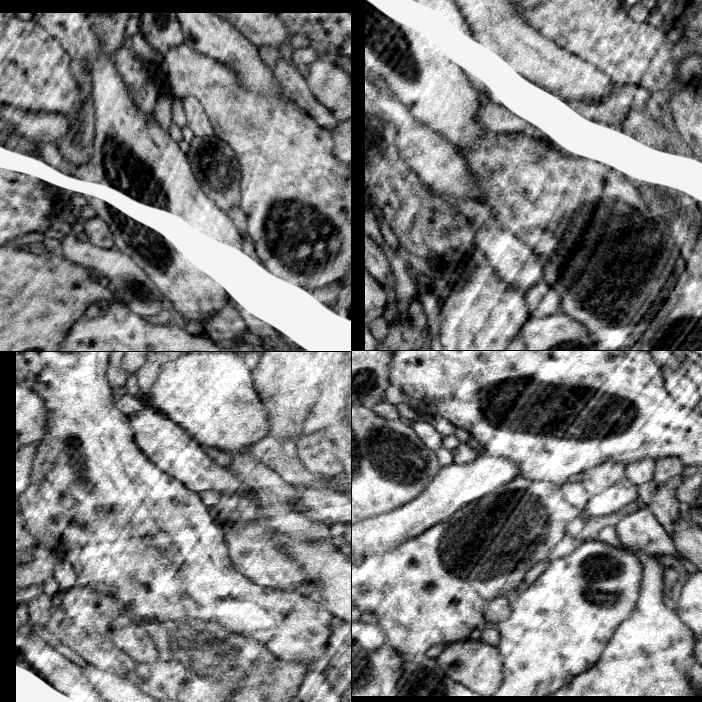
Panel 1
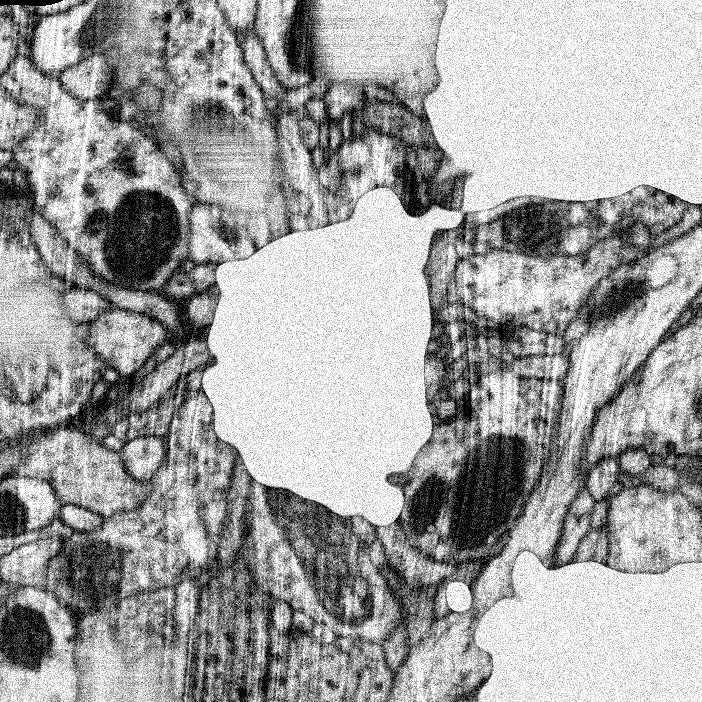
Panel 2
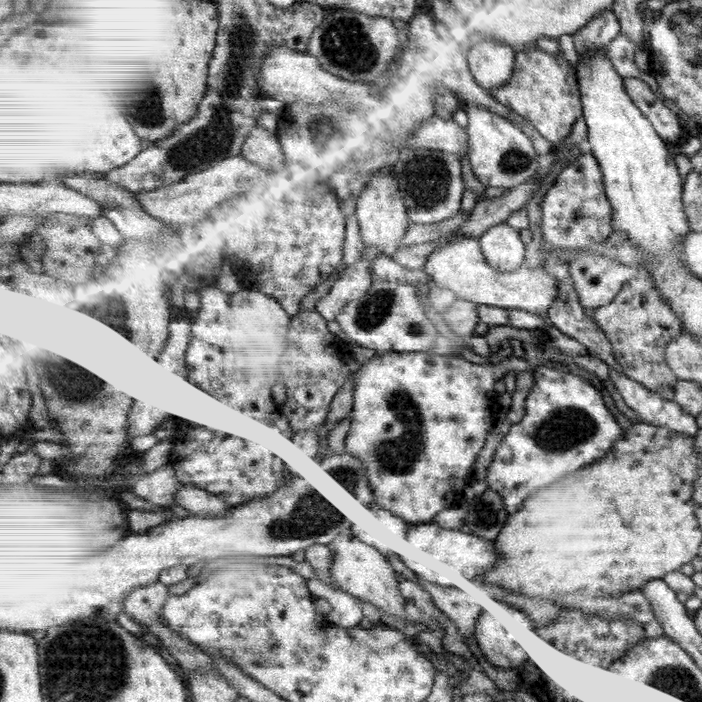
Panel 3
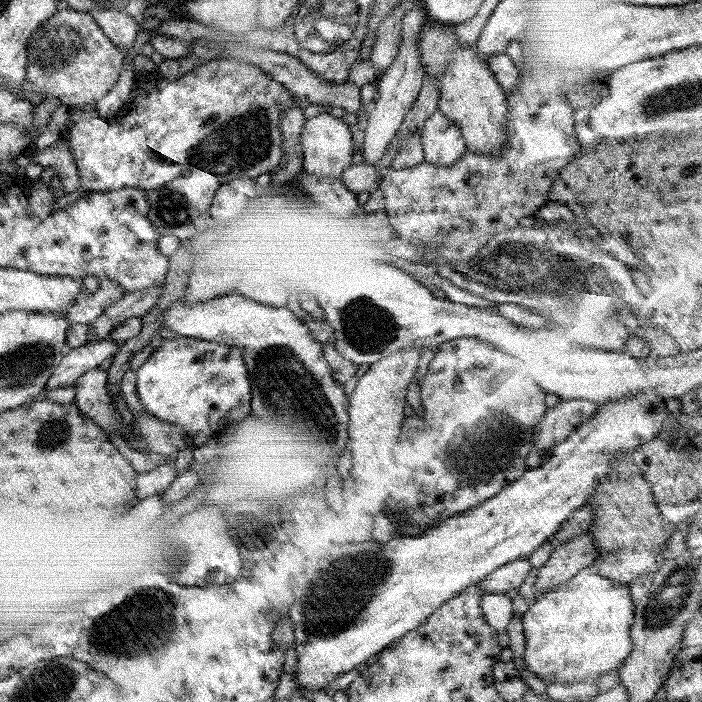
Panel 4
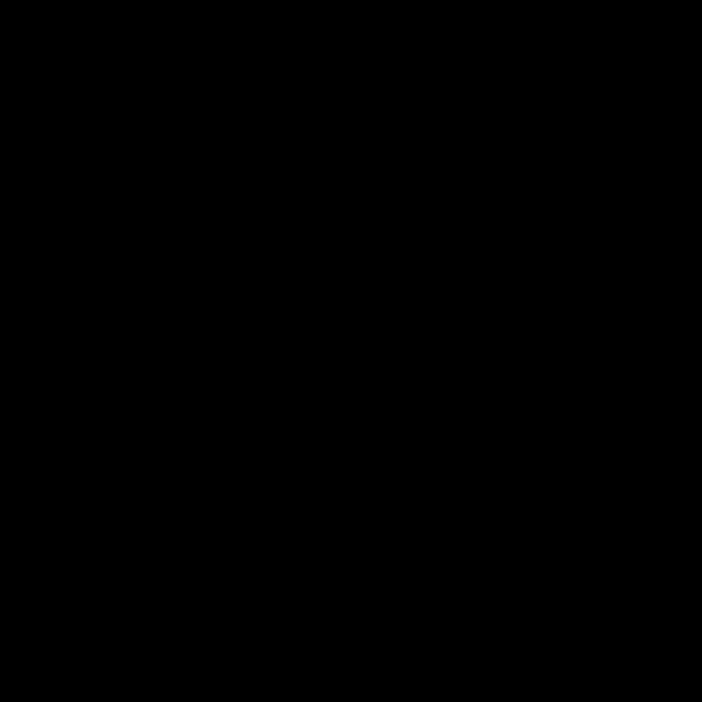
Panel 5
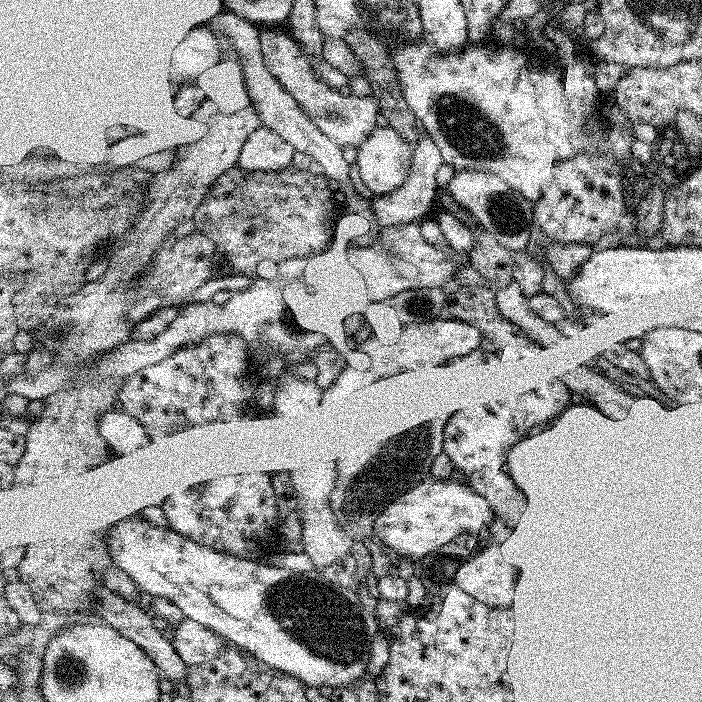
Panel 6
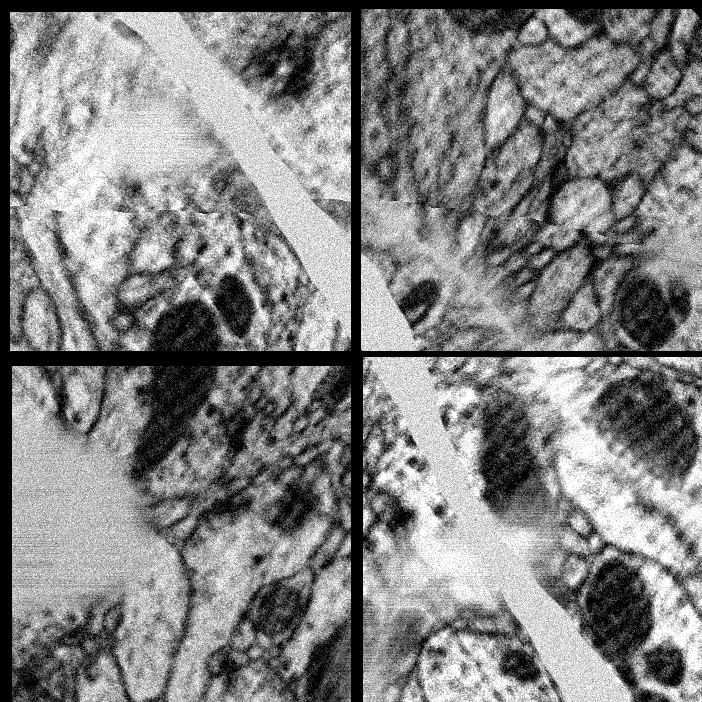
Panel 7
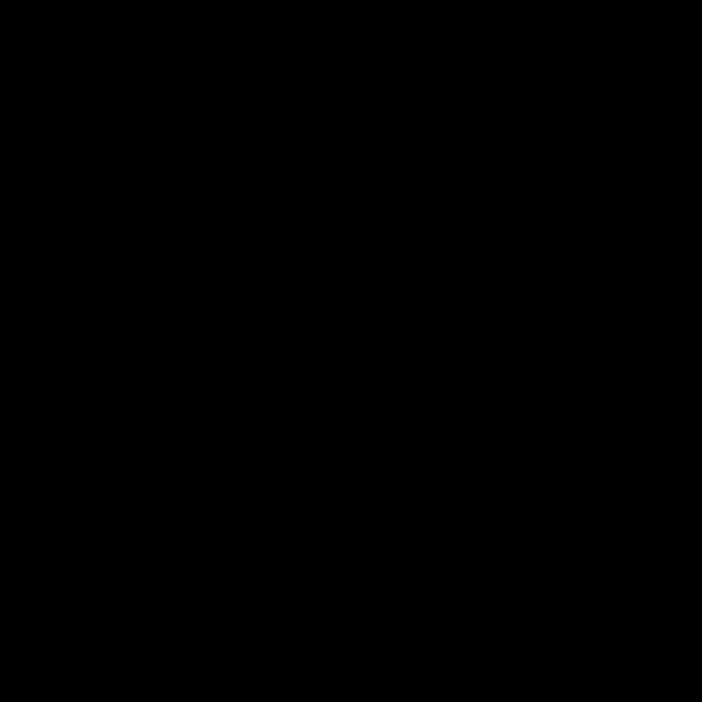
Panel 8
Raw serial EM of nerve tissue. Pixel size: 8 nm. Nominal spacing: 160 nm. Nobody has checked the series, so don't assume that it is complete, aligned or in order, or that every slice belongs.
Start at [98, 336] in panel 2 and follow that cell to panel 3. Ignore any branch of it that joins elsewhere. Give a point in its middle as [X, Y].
[384, 219]

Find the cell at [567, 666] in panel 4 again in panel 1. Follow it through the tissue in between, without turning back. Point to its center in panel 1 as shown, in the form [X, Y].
[208, 395]

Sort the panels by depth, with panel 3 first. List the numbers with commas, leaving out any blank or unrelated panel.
3, 6, 4, 2, 7, 1

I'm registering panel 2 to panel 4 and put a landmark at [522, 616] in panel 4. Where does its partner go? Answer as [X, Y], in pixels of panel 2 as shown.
[642, 479]

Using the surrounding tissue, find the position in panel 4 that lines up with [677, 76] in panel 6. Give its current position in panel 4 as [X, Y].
[7, 110]

